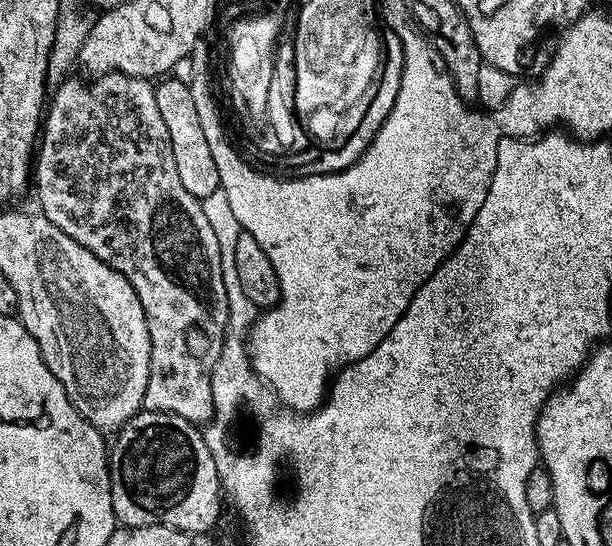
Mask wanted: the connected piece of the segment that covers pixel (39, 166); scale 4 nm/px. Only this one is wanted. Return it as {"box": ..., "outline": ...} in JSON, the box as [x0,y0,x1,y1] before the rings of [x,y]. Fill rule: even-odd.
{"box":[34,73,228,427],"outline":[[[102,73],[93,76],[91,79],[84,79],[88,81],[79,81],[78,78],[71,77],[69,76],[61,81],[59,85],[55,86],[53,93],[56,94],[53,97],[51,94],[50,104],[47,106],[46,116],[42,121],[42,132],[38,137],[38,152],[34,157],[34,193],[36,189],[36,197],[40,200],[40,205],[38,205],[39,212],[43,213],[46,219],[50,219],[50,223],[54,223],[54,227],[58,227],[58,231],[66,231],[66,235],[70,235],[70,239],[82,243],[82,247],[86,247],[86,251],[90,251],[98,259],[102,259],[107,265],[114,267],[114,271],[121,273],[134,287],[134,291],[142,303],[142,311],[146,315],[146,323],[150,331],[150,347],[152,348],[150,351],[150,379],[146,383],[143,408],[150,413],[173,413],[182,419],[192,422],[197,427],[203,426],[205,423],[211,422],[214,417],[212,396],[210,395],[210,375],[212,374],[214,363],[218,363],[218,355],[222,351],[222,343],[224,342],[224,332],[228,326],[228,300],[226,299],[226,283],[222,283],[222,255],[218,251],[218,238],[214,236],[214,231],[206,219],[201,198],[190,195],[190,191],[186,191],[186,187],[182,187],[182,179],[178,179],[178,167],[174,167],[174,151],[170,151],[170,135],[166,135],[166,123],[162,123],[162,114],[158,111],[158,99],[156,98],[153,82],[146,77],[131,77],[125,73]]]}

